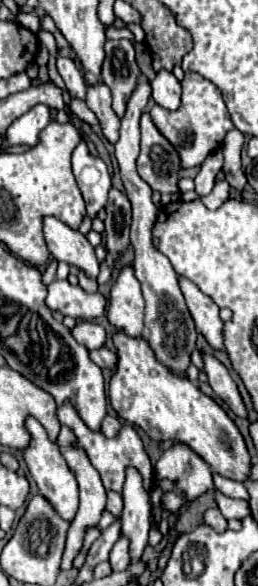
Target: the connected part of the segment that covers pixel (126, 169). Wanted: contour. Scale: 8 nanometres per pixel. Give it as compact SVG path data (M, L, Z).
M140 76L136 92L128 100L128 110L122 118L122 128L120 128L120 140L116 142L116 160L120 166L120 176L126 188L126 196L132 204L132 226L130 226L130 242L134 248L134 274L138 282L142 284L142 296L146 302L146 318L144 326L146 330L146 340L150 342L156 358L176 370L178 374L184 374L186 368L190 366L190 354L196 350L196 326L194 320L184 304L182 292L178 288L178 274L174 272L170 260L154 246L152 242L152 228L158 218L158 206L152 202L152 190L150 186L140 178L136 172L136 160L140 154L140 114L142 108L146 106L150 98L150 84L144 76Z

